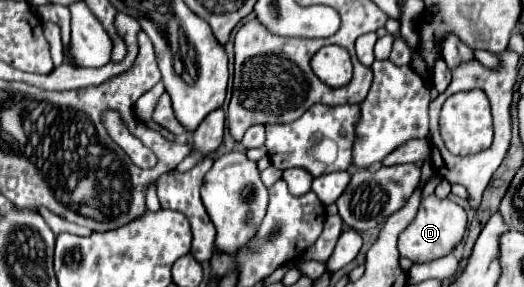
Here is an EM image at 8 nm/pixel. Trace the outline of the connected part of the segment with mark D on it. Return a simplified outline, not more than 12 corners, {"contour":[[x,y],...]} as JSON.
{"contour":[[437,195],[423,197],[399,235],[413,263],[449,255],[463,241],[467,213]]}

